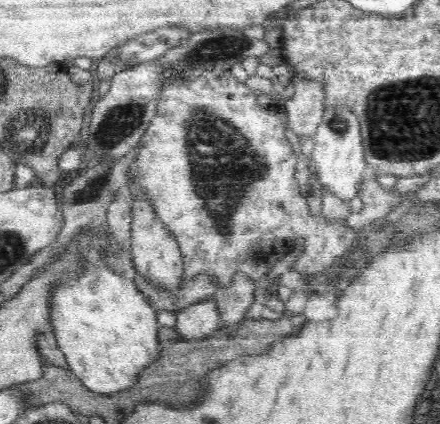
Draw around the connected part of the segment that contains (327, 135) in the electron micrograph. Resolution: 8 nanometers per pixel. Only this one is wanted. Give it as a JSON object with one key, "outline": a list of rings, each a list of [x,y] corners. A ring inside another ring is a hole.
{"outline":[[[329,108],[324,109],[321,121],[313,137],[314,149],[311,156],[317,166],[318,182],[337,198],[350,201],[357,196],[358,185],[369,171],[358,118],[347,108]]]}

